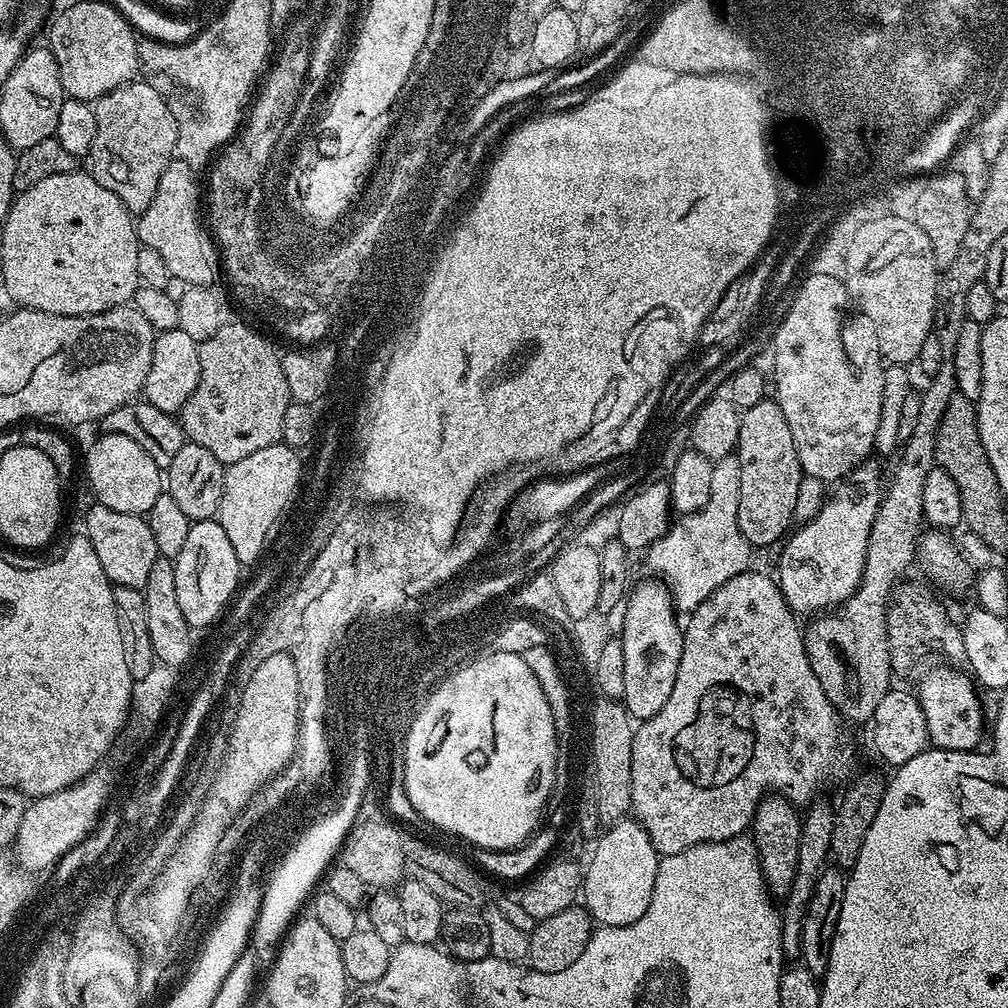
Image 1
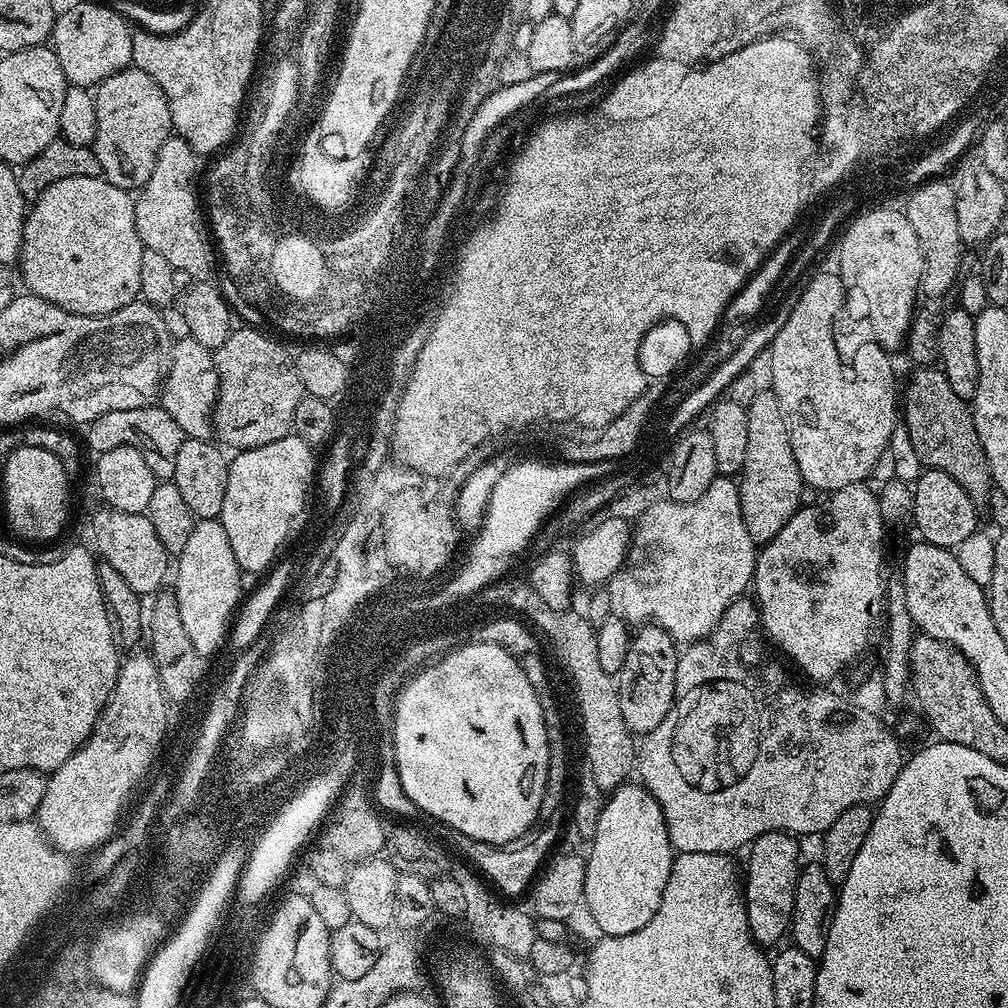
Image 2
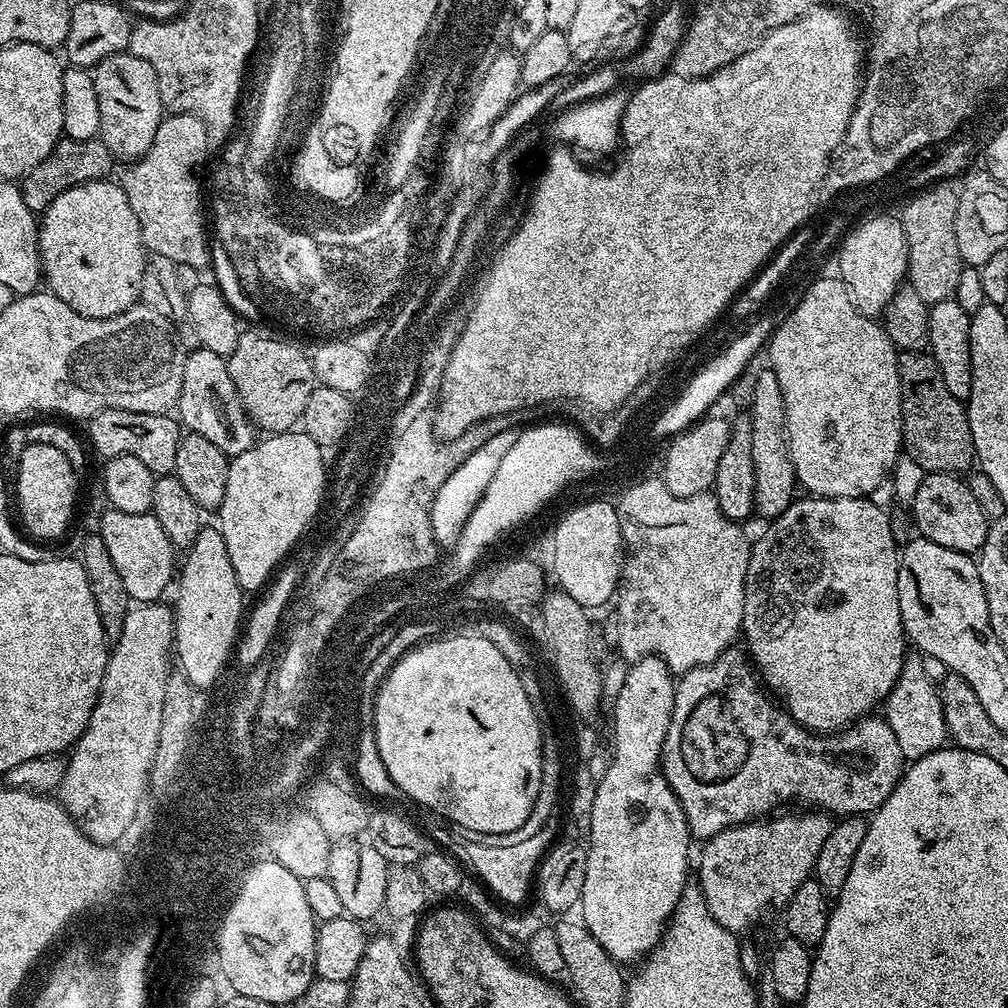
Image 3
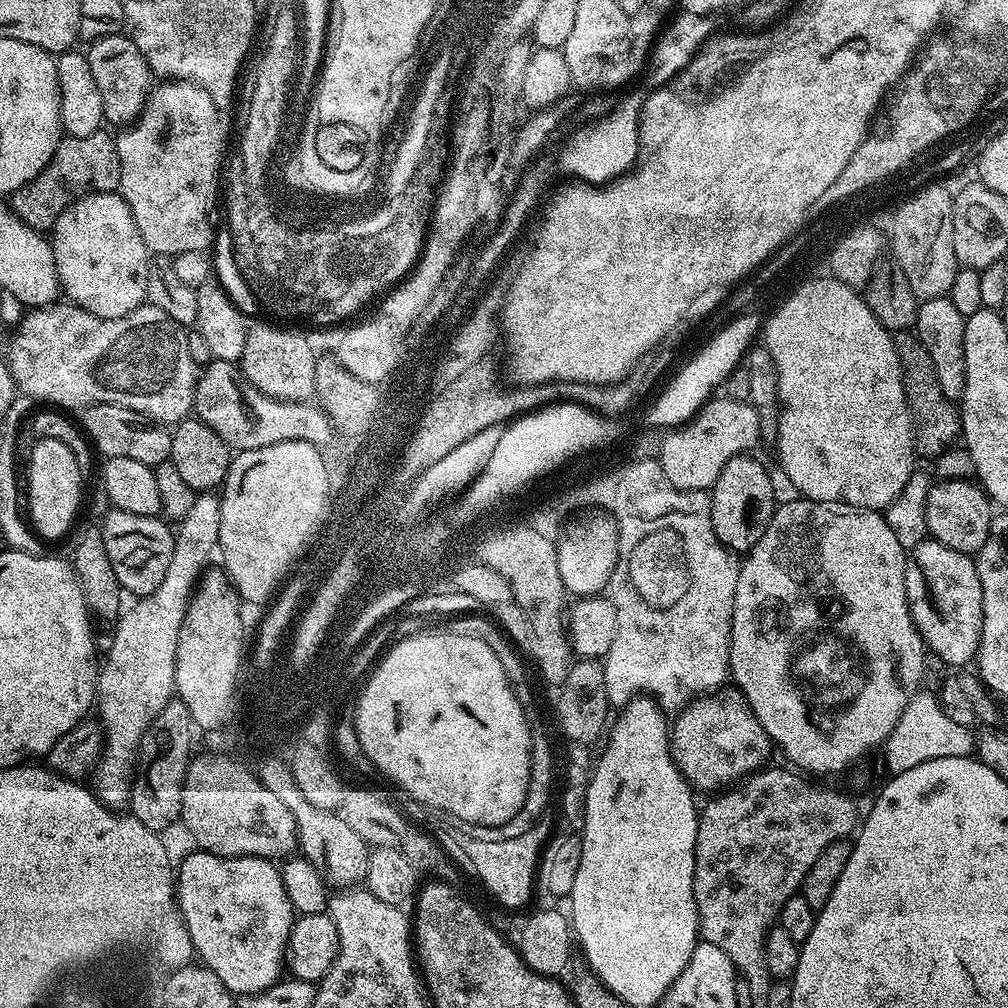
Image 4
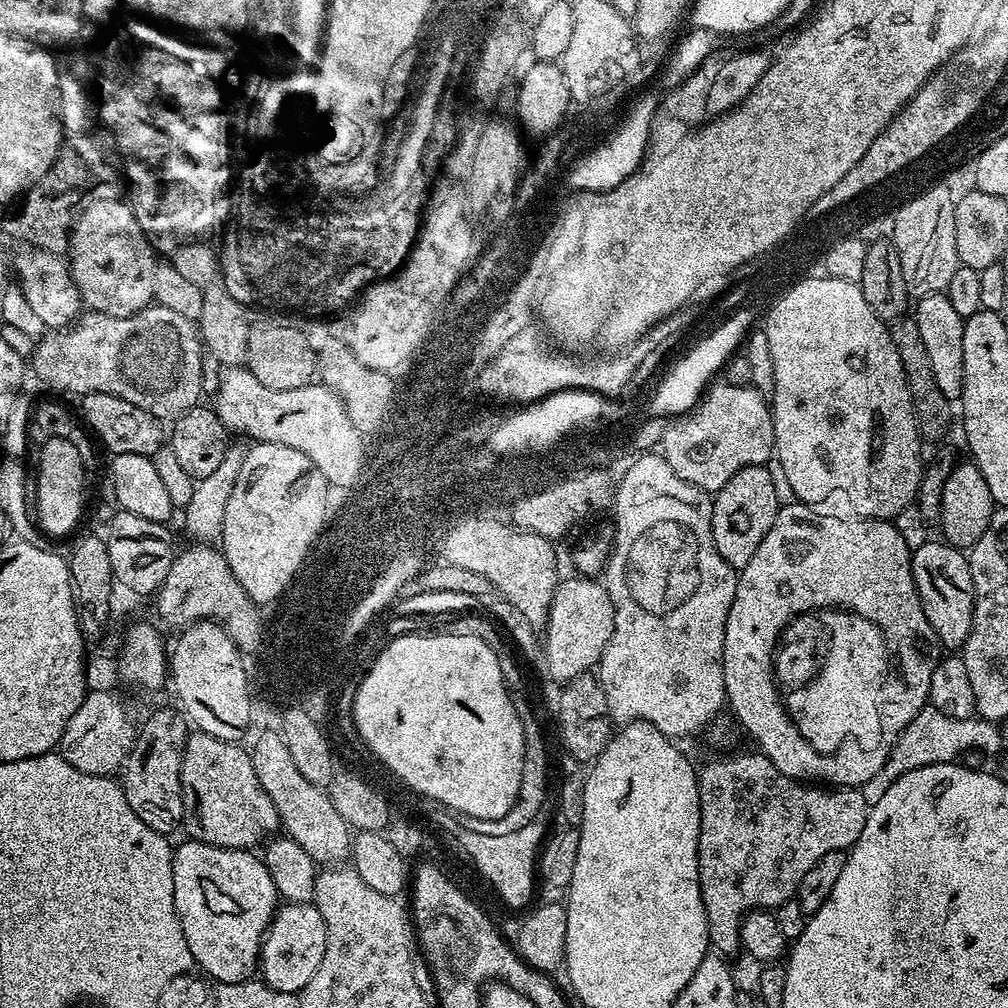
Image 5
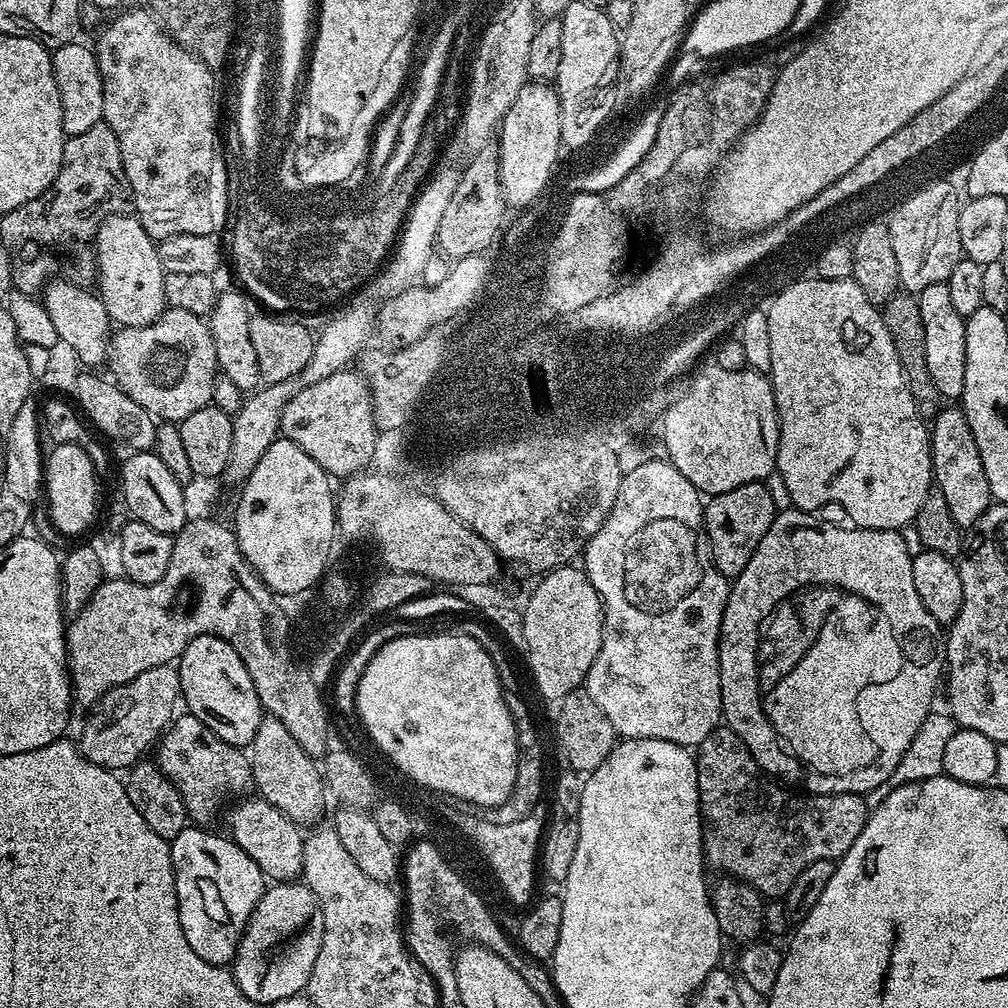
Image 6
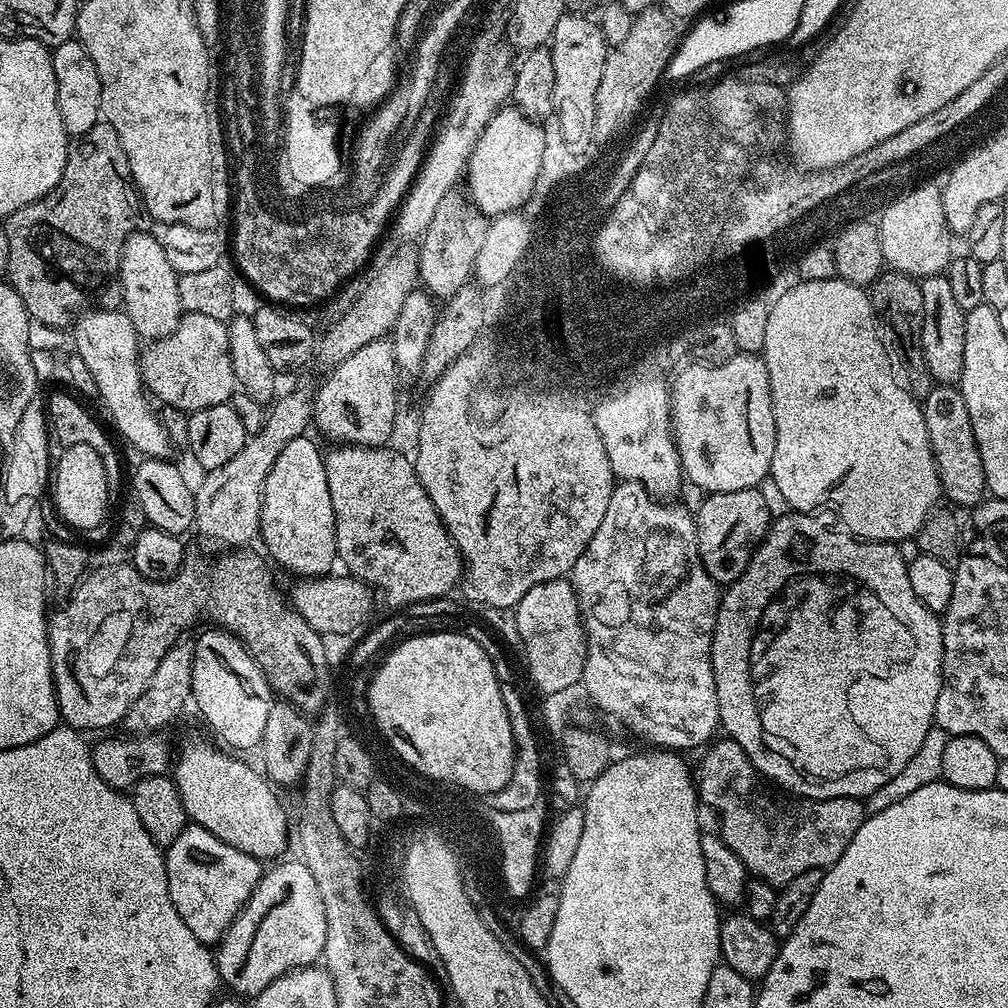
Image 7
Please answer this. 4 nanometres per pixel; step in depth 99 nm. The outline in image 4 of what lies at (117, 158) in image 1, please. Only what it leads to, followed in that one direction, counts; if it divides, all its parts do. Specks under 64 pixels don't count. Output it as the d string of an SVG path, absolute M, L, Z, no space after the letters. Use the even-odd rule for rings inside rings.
M126 34L103 36L93 41L88 48L86 55L94 80L98 84L98 92L102 95L105 121L109 125L112 123L118 126L117 128L131 125L144 108L154 80L149 64Z

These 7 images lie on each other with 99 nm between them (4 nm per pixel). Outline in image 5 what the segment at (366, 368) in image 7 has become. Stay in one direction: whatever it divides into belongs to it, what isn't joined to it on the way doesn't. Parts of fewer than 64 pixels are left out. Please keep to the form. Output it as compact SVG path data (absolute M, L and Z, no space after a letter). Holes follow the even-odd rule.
M248 367L229 368L223 373L220 389L215 394L214 410L229 433L249 436L252 442L302 450L302 454L306 454L310 462L314 462L314 466L318 466L318 470L322 470L329 479L344 478L350 484L358 476L365 475L366 468L360 464L360 440L356 440L355 432L352 432L354 417L346 414L340 395L323 382L300 386L298 390L270 390L270 386L262 386L262 382L254 378Z

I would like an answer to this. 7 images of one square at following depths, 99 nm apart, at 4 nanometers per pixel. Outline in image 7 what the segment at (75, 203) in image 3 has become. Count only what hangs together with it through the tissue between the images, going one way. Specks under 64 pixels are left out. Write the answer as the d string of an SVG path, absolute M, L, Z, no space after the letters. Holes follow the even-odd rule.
M138 230L128 237L120 255L120 298L122 310L134 322L134 330L141 341L151 342L169 336L180 324L182 309L178 300L178 274L166 262L166 250L162 250L155 235L147 236Z

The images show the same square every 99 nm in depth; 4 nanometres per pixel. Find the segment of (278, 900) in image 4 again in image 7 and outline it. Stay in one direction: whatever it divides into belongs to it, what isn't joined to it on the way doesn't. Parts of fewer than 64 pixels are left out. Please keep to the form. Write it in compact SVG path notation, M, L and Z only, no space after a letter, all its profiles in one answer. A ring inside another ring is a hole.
M189 823L174 838L174 842L164 852L168 893L174 902L174 910L190 926L190 934L198 942L209 946L219 945L225 930L244 908L254 886L258 886L262 875L262 864L234 846L226 846L222 838L214 838L210 830Z

